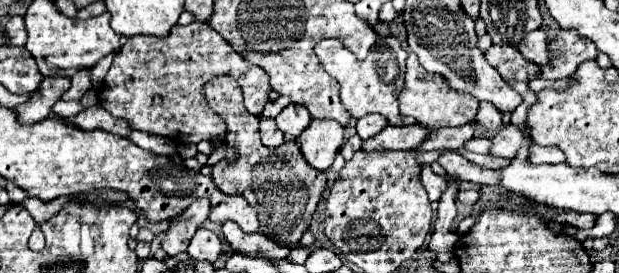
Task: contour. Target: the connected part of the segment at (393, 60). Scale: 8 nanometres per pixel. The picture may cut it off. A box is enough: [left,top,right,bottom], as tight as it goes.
[315,36,415,124]

